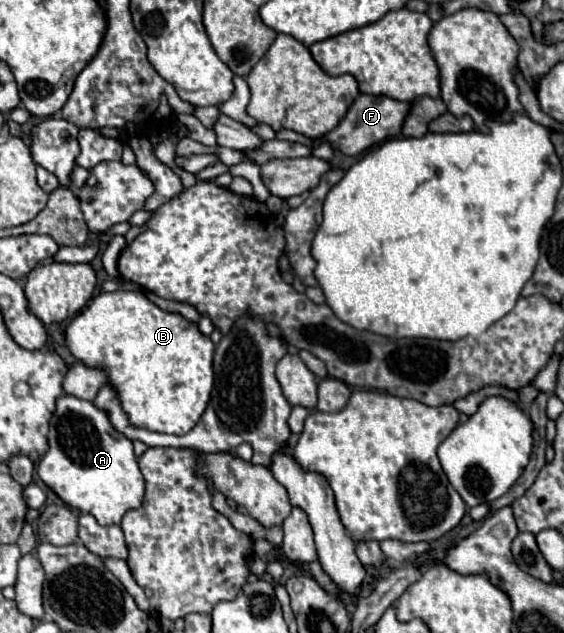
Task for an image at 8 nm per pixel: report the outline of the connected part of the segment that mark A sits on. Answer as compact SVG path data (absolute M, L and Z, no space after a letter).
M62 394L56 400L56 412L50 418L48 452L40 458L38 476L68 506L78 508L80 512L92 514L102 526L120 524L122 516L128 510L140 508L142 496L144 496L144 476L138 468L138 458L132 450L132 442L112 426L112 422L108 420L108 414L100 412L100 408L96 408L94 402L80 400L70 394Z

